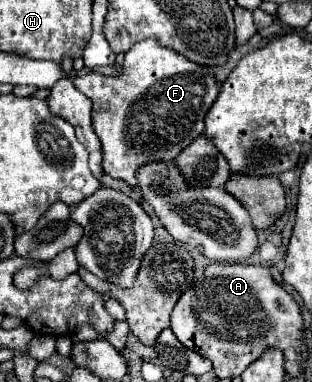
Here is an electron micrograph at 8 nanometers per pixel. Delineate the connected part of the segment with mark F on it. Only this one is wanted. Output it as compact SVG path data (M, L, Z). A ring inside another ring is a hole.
M155 37L135 43L125 53L125 75L85 75L75 81L75 87L93 101L93 129L103 145L105 173L127 181L135 189L135 169L149 161L173 161L195 137L205 131L205 115L219 95L219 85L211 67L197 65L175 49L163 47Z

